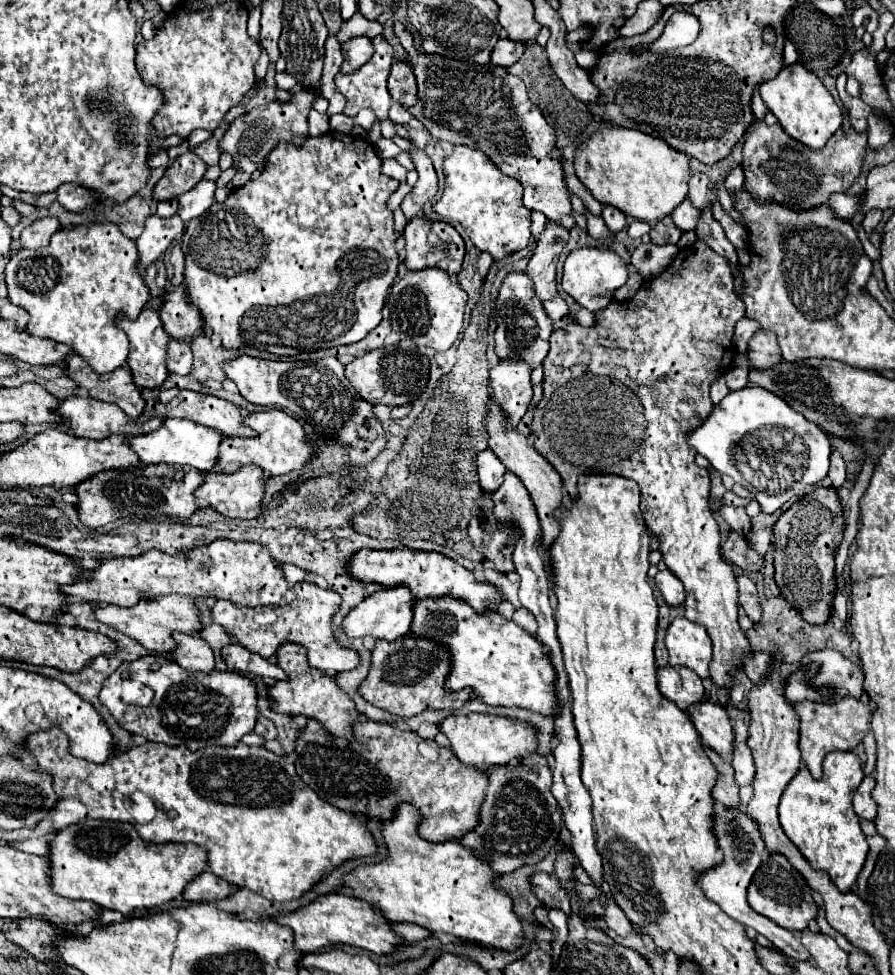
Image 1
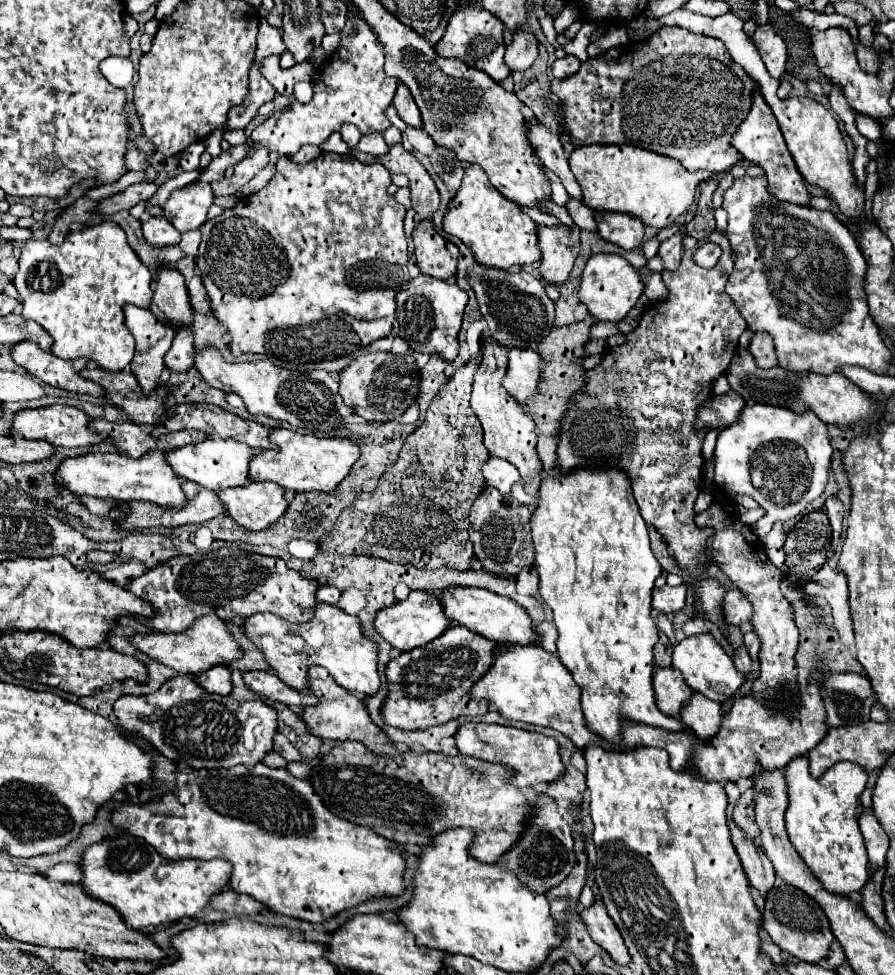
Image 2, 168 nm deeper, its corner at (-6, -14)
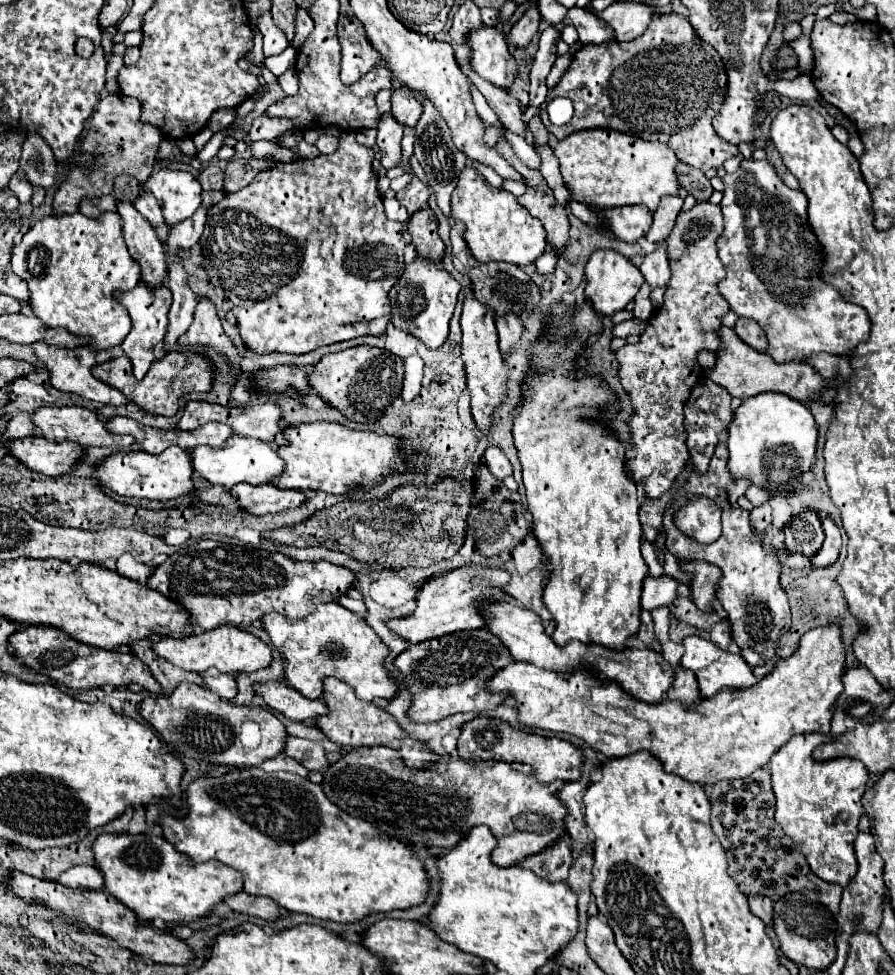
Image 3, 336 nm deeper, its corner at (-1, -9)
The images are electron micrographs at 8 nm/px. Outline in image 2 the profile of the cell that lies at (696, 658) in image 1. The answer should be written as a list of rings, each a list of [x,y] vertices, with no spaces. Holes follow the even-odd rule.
[[[711,635],[685,637],[681,643],[677,643],[673,649],[673,667],[681,671],[683,679],[693,691],[703,693],[705,697],[721,703],[727,701],[729,697],[735,697],[739,687],[745,683],[745,675],[739,675],[731,657],[723,651],[723,647]]]

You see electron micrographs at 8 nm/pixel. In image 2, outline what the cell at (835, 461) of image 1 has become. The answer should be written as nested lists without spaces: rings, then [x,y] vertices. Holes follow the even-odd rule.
[[[829,497],[827,503],[827,517],[829,517],[829,523],[833,527],[833,549],[837,547],[837,541],[841,537],[841,531],[843,531],[843,517],[845,517],[845,511],[843,511],[843,503],[837,499],[837,497]]]

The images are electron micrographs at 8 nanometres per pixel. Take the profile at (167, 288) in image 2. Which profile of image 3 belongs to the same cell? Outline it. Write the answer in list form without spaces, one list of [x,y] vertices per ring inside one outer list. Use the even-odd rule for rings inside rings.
[[[118,202],[118,214],[124,224],[124,240],[134,256],[134,260],[142,268],[142,282],[148,288],[166,286],[168,264],[164,244],[158,240],[156,230],[134,210],[130,202]]]

